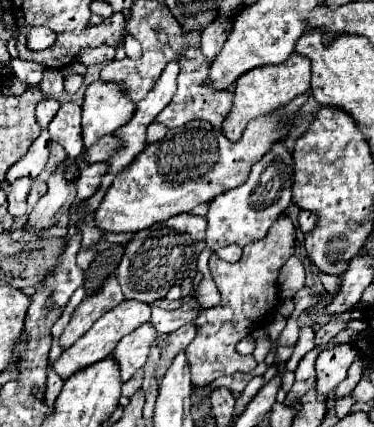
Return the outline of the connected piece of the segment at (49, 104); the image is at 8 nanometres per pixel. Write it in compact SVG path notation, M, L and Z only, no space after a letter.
M43 99L43 101L37 103L35 119L41 125L41 129L45 129L51 123L51 119L57 115L57 109L59 107L61 107L61 103L57 99Z

